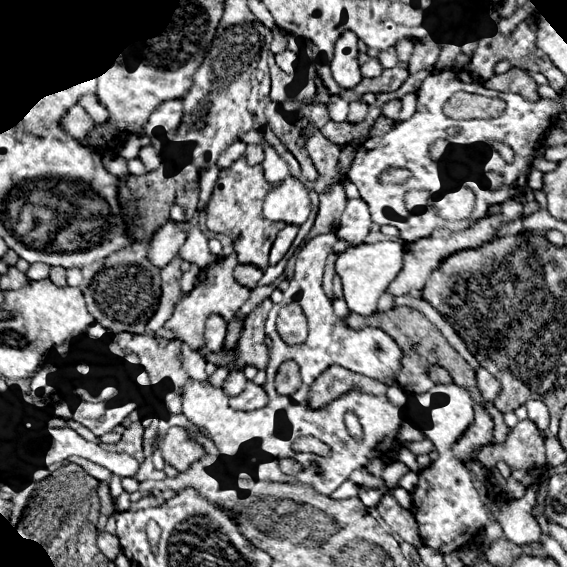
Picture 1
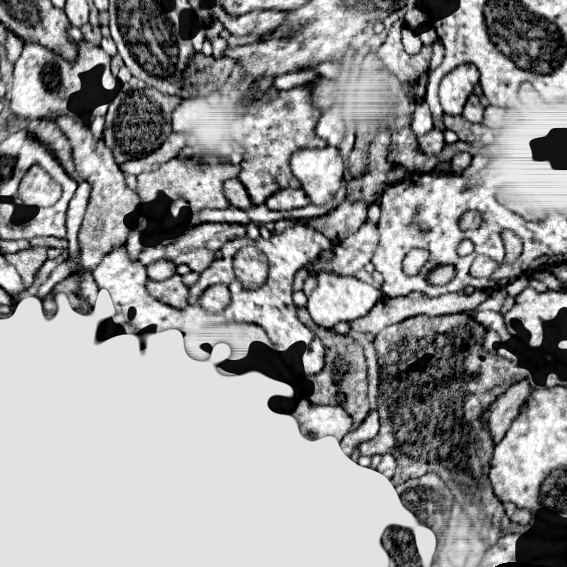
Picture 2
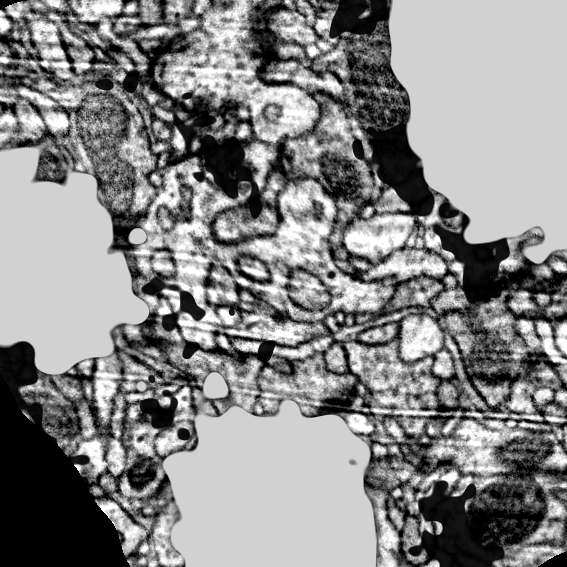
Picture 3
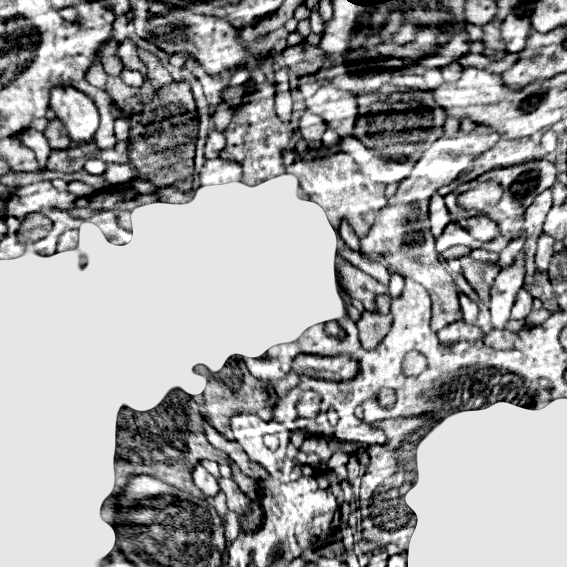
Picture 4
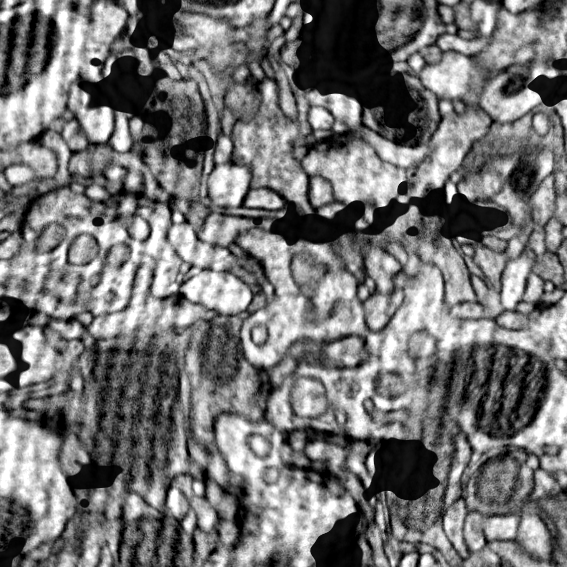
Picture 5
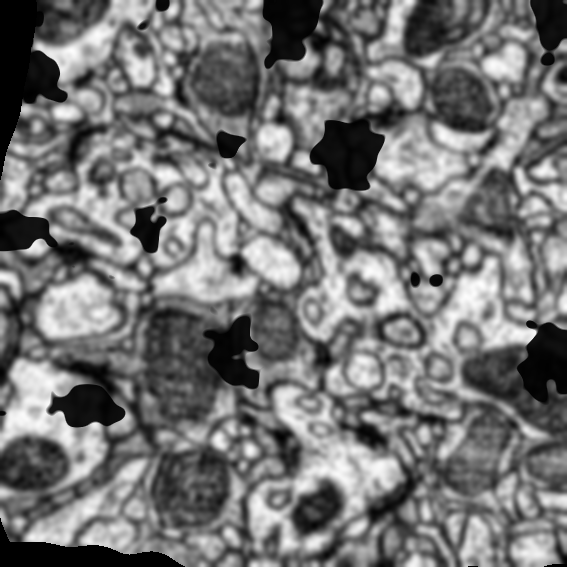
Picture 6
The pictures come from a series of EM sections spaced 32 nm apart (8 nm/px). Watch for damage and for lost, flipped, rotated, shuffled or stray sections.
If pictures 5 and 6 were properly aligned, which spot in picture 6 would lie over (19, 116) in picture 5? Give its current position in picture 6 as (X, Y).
(67, 62)

